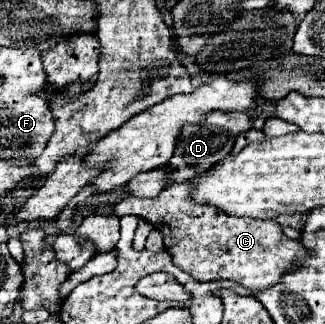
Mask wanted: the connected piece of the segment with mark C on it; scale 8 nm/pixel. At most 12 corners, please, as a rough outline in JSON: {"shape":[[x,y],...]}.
{"shape":[[188,181],[126,197],[202,283],[252,291],[308,255],[272,219],[188,201]]}

